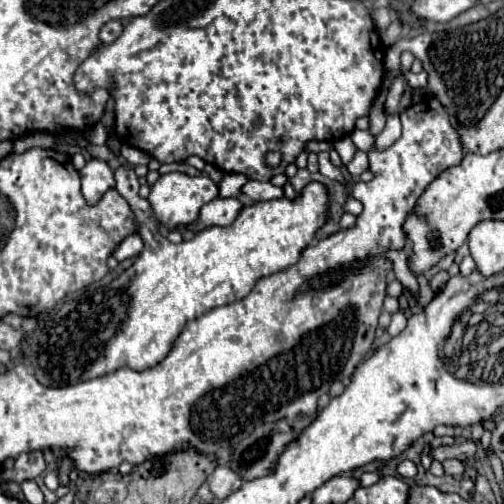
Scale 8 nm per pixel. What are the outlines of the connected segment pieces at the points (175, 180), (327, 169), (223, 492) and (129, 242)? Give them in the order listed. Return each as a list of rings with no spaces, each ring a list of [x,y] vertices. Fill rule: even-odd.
[[[171,172],[171,174],[163,174],[153,186],[151,186],[151,194],[149,194],[149,204],[155,210],[155,218],[159,222],[161,228],[165,230],[175,230],[179,226],[189,226],[199,218],[199,210],[203,204],[211,202],[213,198],[219,196],[219,188],[217,184],[201,174],[201,176],[187,176],[181,172]]]
[[[323,151],[318,153],[319,172],[331,180],[337,180],[344,183],[344,177],[341,168],[333,166],[330,161],[329,152]]]
[[[217,466],[211,480],[209,480],[209,486],[211,486],[211,492],[215,494],[215,498],[223,500],[231,492],[235,492],[241,486],[241,482],[243,480],[239,480],[239,476],[235,476],[235,472],[231,472],[231,468]]]
[[[131,234],[131,236],[127,236],[127,238],[115,248],[113,256],[115,256],[119,262],[123,262],[125,258],[133,258],[133,256],[137,256],[141,250],[143,250],[143,242],[141,242],[141,238],[139,238],[137,234]]]

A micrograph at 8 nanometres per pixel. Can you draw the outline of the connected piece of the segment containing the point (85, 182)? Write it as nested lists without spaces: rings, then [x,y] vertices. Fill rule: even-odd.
[[[97,158],[89,160],[79,174],[81,174],[81,192],[87,204],[91,206],[95,206],[103,198],[103,194],[115,186],[113,170],[103,160]]]

